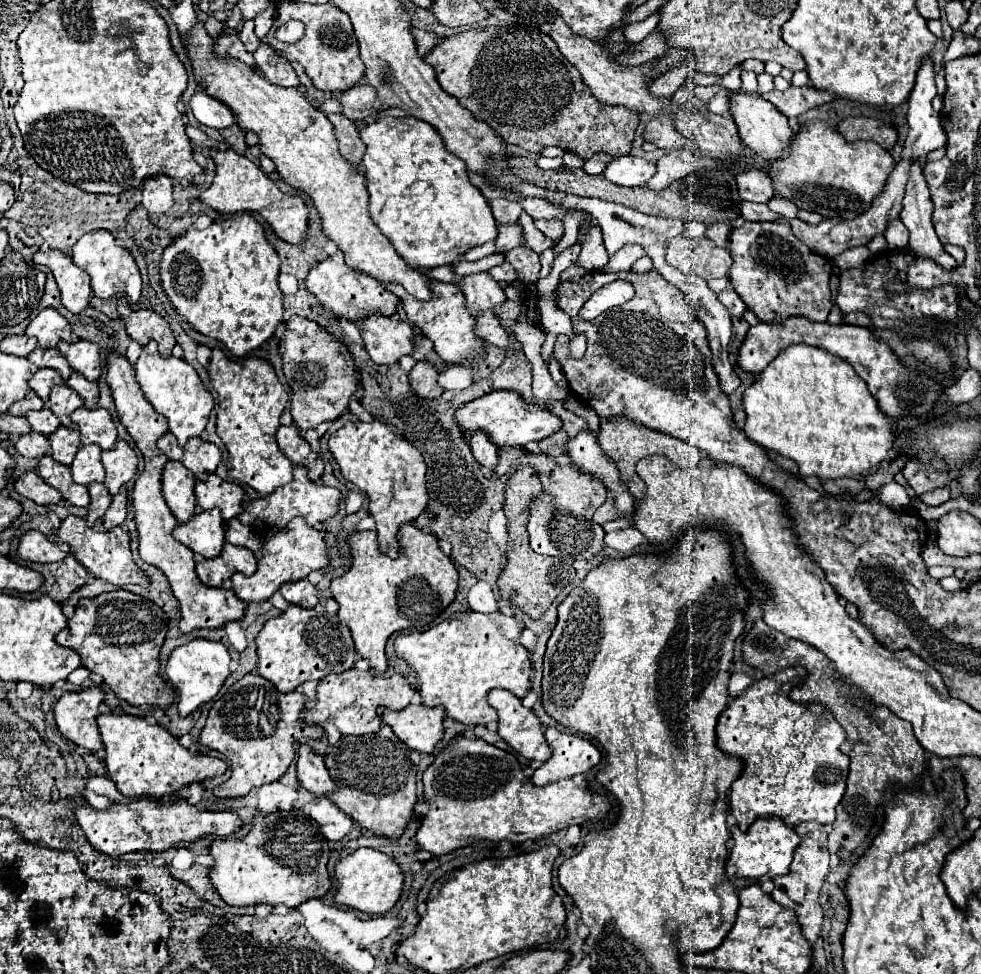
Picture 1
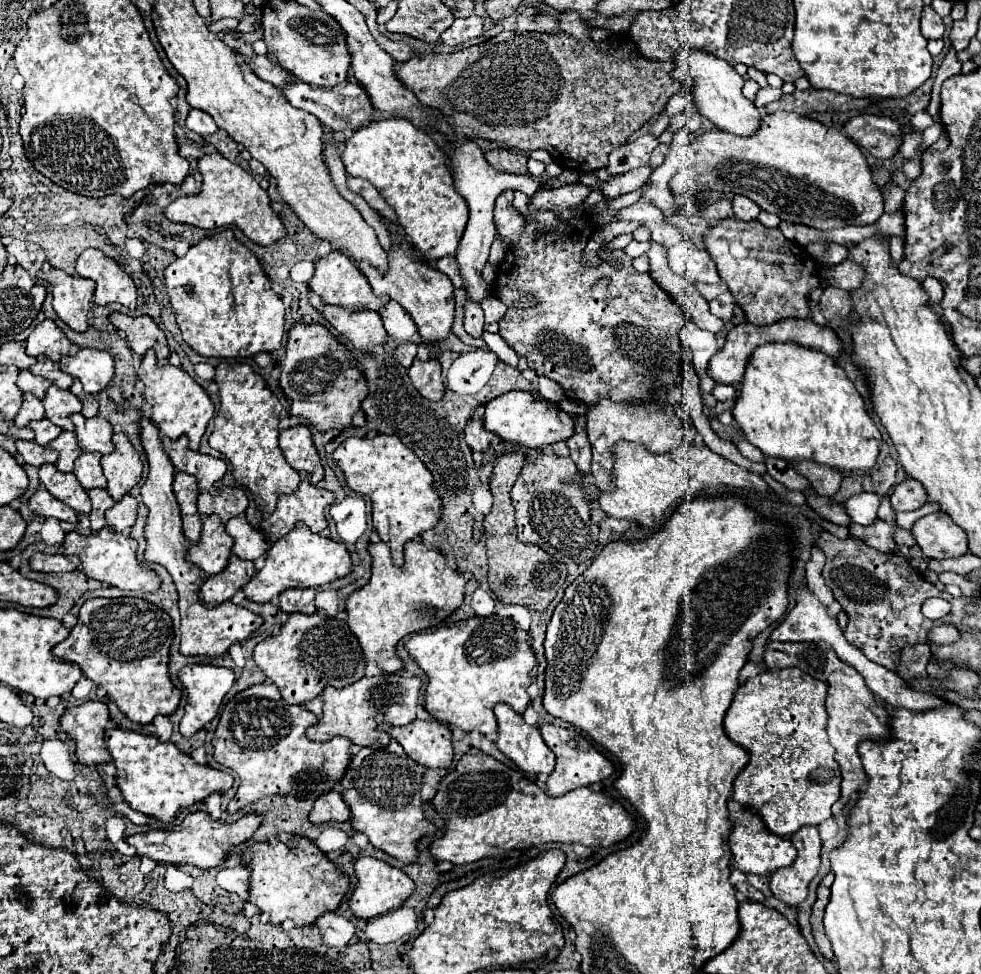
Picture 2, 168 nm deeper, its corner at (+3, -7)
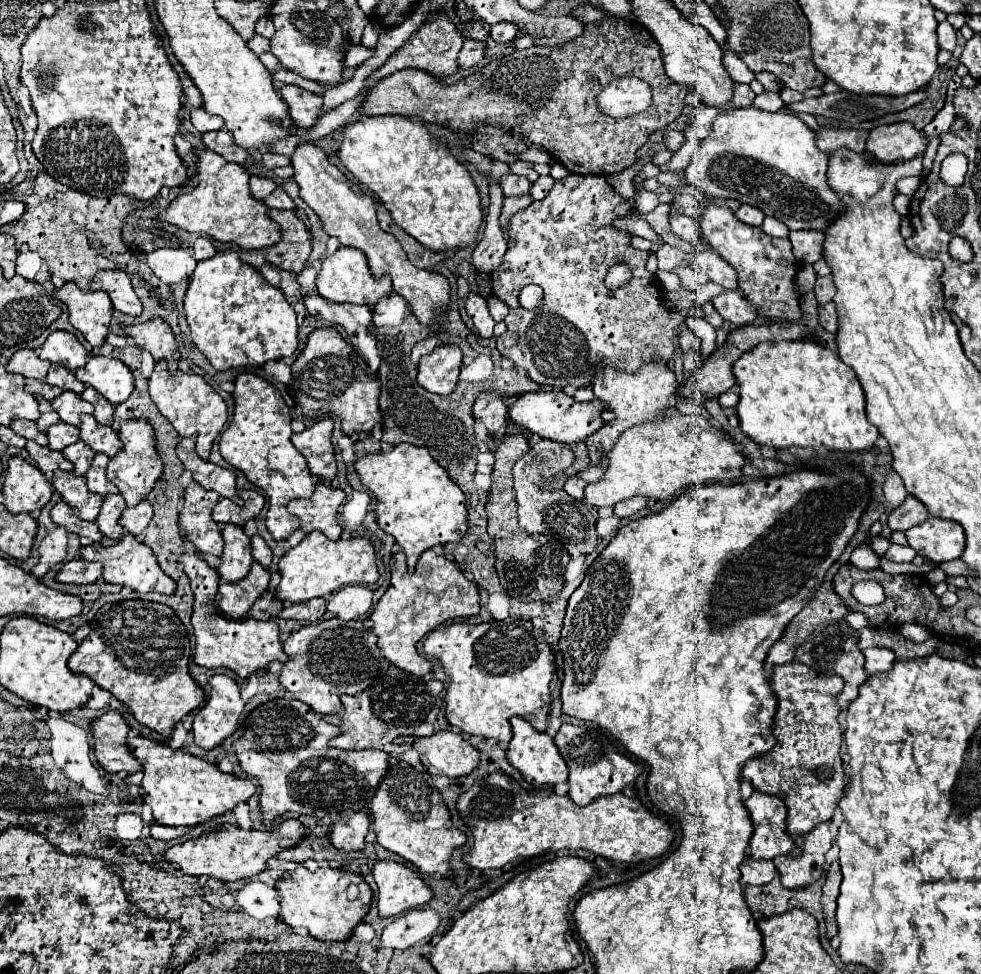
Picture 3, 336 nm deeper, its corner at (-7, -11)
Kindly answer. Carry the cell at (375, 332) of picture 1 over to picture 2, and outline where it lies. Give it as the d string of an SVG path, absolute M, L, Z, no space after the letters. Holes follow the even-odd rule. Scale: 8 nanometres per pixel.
M324 305L320 315L360 351L368 351L372 345L382 345L386 339L386 329L376 311L350 311L336 305Z

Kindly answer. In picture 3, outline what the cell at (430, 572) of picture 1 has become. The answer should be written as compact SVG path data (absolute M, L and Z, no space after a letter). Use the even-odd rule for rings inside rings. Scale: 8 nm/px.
M432 549L420 556L416 571L410 575L406 569L400 569L400 553L394 553L390 559L392 583L388 591L376 603L370 619L374 623L372 631L378 637L378 647L382 655L398 669L422 677L430 673L432 663L422 659L416 651L416 643L434 627L442 625L448 619L478 615L480 611L480 593L476 583L464 579L462 571L448 561L446 557L436 555Z

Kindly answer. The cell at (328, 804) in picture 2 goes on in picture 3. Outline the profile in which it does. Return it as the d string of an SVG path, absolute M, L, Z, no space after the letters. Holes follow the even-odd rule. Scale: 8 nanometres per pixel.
M364 811L350 813L350 817L344 817L330 825L330 843L336 849L344 851L362 849L368 829L370 829L370 819Z

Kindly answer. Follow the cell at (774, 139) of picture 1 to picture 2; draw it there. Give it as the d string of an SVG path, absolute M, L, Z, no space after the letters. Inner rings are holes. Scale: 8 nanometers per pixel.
M680 49L674 55L674 69L670 75L672 79L678 79L688 87L692 103L698 109L698 113L708 121L712 121L718 129L730 131L734 135L756 133L762 115L754 107L754 103L742 95L744 79L726 61L700 49Z

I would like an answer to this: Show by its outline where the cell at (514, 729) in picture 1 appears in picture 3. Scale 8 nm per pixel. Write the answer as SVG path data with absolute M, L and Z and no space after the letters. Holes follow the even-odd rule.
M512 717L512 741L510 741L510 747L506 751L506 757L510 761L512 767L516 767L526 781L530 783L536 783L536 785L556 785L556 783L562 783L568 779L568 767L564 763L564 759L560 757L552 737L548 733L540 733L536 731L528 721L520 719L520 717Z

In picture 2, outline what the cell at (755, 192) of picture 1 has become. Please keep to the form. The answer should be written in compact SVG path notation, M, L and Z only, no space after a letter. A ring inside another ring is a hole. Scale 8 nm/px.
M736 195L732 199L732 211L734 211L734 217L738 217L742 221L752 221L752 219L758 217L760 207L754 201L748 201L748 197Z

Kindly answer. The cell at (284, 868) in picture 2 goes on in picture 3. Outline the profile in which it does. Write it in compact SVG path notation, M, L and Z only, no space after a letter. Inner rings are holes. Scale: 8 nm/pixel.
M302 863L298 867L280 877L276 881L276 891L280 893L280 921L308 929L308 933L322 941L342 941L348 939L352 929L362 921L362 917L370 909L372 889L362 879L362 875L344 871L344 869L332 869L332 867L320 867L314 873L308 871ZM350 887L356 887L356 893Z

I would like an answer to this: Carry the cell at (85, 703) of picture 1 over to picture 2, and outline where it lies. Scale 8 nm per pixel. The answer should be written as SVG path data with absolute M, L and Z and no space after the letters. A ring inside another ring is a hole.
M86 701L84 705L66 709L62 715L62 729L76 741L76 757L80 763L100 765L112 761L104 743L108 719L108 705L102 701Z

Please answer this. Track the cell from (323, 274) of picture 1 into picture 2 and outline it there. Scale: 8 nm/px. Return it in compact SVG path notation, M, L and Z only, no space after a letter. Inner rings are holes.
M330 251L326 257L320 257L316 261L316 273L314 277L310 279L308 287L318 293L322 297L324 303L330 303L330 305L340 305L340 307L346 307L346 309L372 309L372 311L378 311L382 305L388 303L388 295L374 295L370 285L368 285L368 279L360 273L360 269L340 251Z

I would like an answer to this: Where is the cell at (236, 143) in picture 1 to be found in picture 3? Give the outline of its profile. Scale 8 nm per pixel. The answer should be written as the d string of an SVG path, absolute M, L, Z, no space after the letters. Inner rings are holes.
M220 129L220 131L206 133L206 135L202 135L202 141L204 141L204 145L210 151L220 153L226 161L234 161L238 165L246 165L248 153L234 143L234 139L230 137L230 131L228 129Z

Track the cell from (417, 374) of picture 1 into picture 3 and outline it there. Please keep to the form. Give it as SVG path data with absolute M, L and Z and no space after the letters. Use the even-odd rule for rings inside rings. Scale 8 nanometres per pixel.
M440 345L418 363L418 383L436 395L450 395L458 383L462 351L456 345Z

